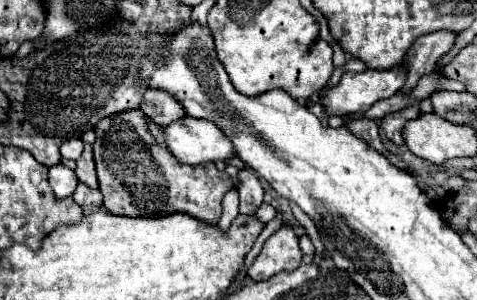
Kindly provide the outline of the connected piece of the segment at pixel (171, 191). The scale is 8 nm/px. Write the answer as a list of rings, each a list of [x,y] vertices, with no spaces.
[[[140,109],[124,111],[118,115],[110,115],[94,127],[96,141],[94,141],[94,161],[98,171],[98,189],[104,195],[104,207],[114,215],[124,217],[166,217],[172,213],[186,213],[198,221],[208,225],[216,225],[222,215],[222,197],[232,189],[232,179],[226,171],[218,171],[214,163],[202,165],[184,165],[178,163],[156,127]]]

